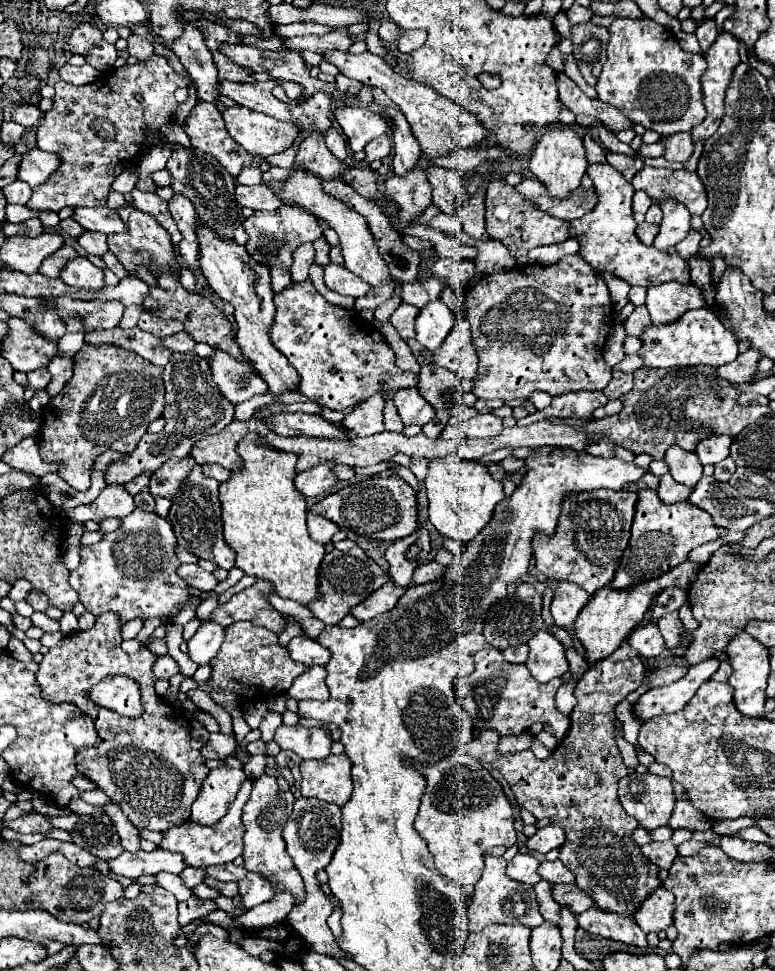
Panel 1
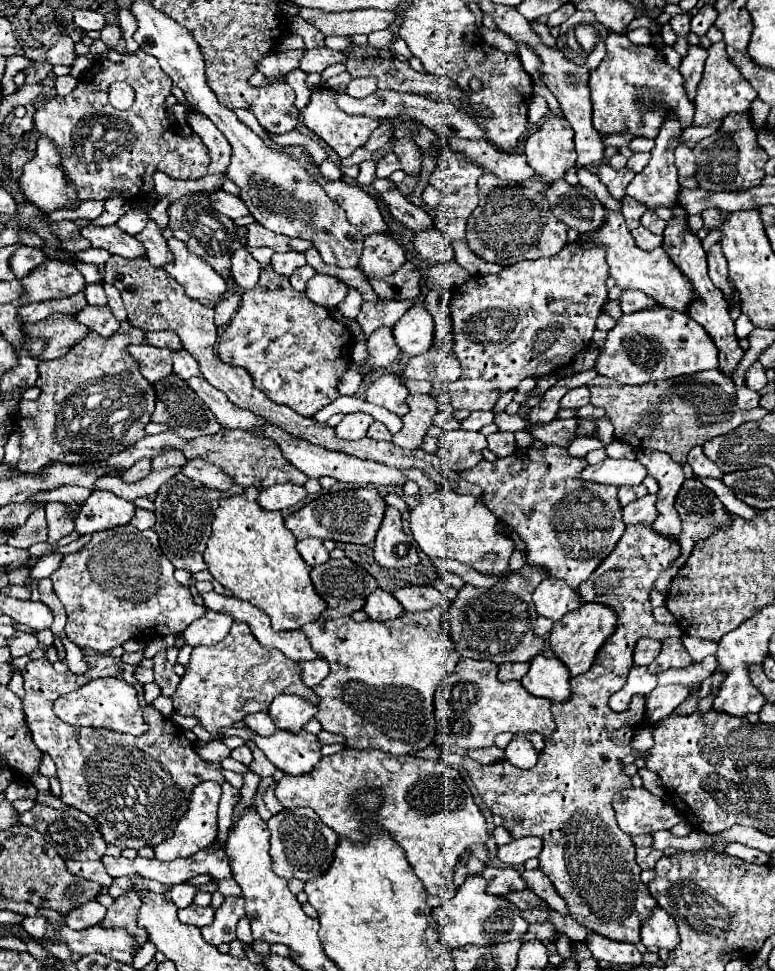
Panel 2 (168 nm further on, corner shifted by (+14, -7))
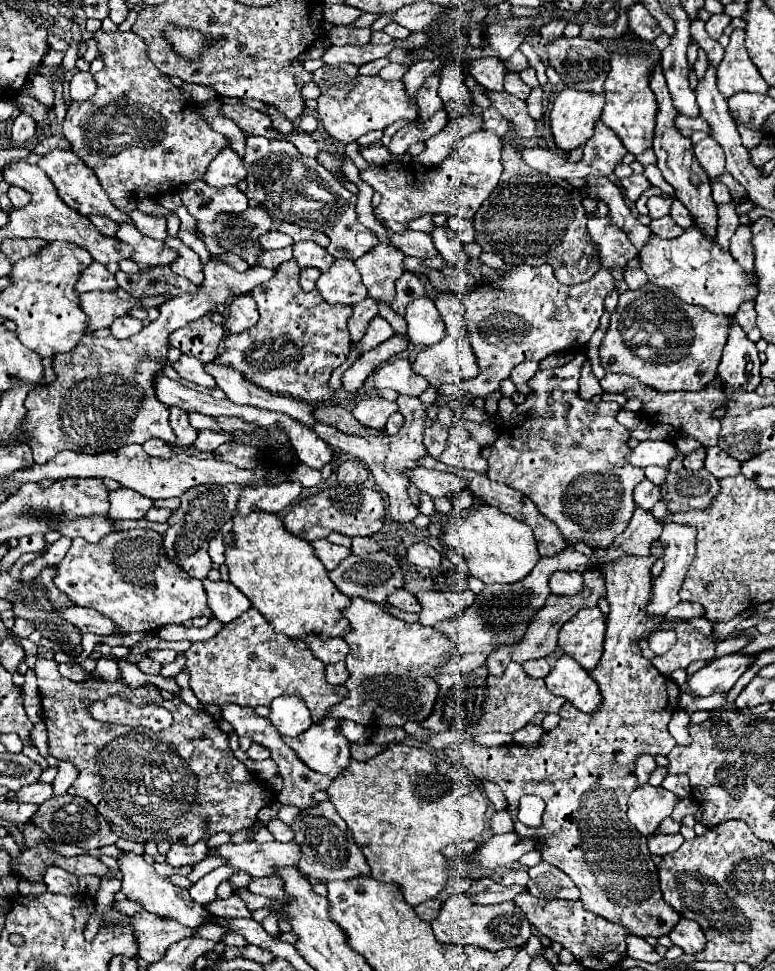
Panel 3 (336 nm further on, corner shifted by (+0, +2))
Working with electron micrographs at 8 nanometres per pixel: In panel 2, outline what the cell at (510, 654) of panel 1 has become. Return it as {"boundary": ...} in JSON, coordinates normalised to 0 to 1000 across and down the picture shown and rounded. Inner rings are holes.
{"boundary":[[[653,682],[650,686],[643,686],[643,696],[648,700],[671,700],[681,692],[681,682]]]}

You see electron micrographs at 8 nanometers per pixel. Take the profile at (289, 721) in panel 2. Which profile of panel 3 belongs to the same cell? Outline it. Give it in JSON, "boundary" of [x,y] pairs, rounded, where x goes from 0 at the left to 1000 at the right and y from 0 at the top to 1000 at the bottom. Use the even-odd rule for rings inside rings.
{"boundary":[[[359,718],[348,726],[348,745],[359,751],[359,755],[366,759],[382,759],[400,751],[403,740],[400,732],[392,726],[387,718]]]}

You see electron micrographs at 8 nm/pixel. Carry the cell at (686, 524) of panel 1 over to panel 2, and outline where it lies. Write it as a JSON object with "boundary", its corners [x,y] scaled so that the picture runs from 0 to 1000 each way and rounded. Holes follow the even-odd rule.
{"boundary":[[[808,542],[805,552],[797,556],[790,571],[764,589],[764,593],[751,599],[748,614],[756,620],[774,620],[795,628],[797,632],[797,645],[795,651],[785,657],[785,661],[772,669],[772,676],[764,684],[764,688],[751,694],[735,698],[735,711],[738,717],[730,723],[715,723],[712,725],[712,737],[717,744],[717,752],[710,760],[705,760],[705,768],[694,779],[694,787],[684,793],[672,793],[655,785],[640,785],[640,787],[617,787],[606,779],[594,779],[572,773],[568,781],[581,788],[601,791],[625,822],[627,830],[637,836],[650,840],[650,853],[661,857],[663,863],[676,861],[697,861],[702,863],[702,873],[694,882],[697,896],[712,906],[717,919],[730,927],[738,947],[748,950],[751,954],[759,954],[759,958],[777,962],[787,968],[797,970],[813,970],[821,972],[826,968],[826,950],[841,939],[846,933],[846,927],[836,921],[834,910],[826,908],[826,892],[818,886],[818,869],[810,859],[800,855],[792,842],[790,834],[790,820],[797,814],[805,814],[813,809],[813,801],[803,795],[805,787],[818,785],[821,779],[834,779],[834,774],[818,774],[813,770],[813,760],[821,754],[821,750],[828,746],[831,739],[831,721],[815,721],[813,729],[808,733],[792,733],[785,727],[785,719],[800,711],[808,702],[810,690],[818,684],[815,682],[815,669],[818,663],[839,655],[839,647],[846,643],[841,636],[841,622],[839,622],[839,608],[844,606],[846,595],[865,587],[865,583],[877,575],[877,560],[875,556],[867,558],[867,554],[857,554],[857,550],[846,550],[841,542]]]}

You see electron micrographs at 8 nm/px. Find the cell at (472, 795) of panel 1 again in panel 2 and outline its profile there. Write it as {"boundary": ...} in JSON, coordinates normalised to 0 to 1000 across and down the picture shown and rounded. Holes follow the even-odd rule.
{"boundary":[[[441,772],[431,779],[415,779],[408,791],[397,797],[369,797],[356,812],[356,822],[366,832],[400,830],[421,851],[452,865],[465,865],[465,838],[449,826],[452,820],[470,812],[488,809],[495,818],[495,828],[488,844],[506,863],[521,873],[534,900],[547,908],[555,923],[586,925],[591,912],[586,910],[586,894],[591,884],[609,869],[627,869],[632,859],[627,842],[619,836],[612,820],[588,791],[575,783],[547,783],[534,779],[506,779],[493,772]]]}

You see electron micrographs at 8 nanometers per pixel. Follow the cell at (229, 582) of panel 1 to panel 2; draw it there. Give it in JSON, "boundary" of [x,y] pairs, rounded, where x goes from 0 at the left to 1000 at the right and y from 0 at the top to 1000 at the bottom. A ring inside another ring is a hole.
{"boundary":[[[170,540],[119,550],[119,556],[106,566],[83,573],[77,585],[65,595],[70,599],[70,610],[88,632],[85,655],[103,667],[139,671],[139,667],[157,665],[157,661],[186,653],[230,653],[266,632],[266,624],[254,623],[245,608],[227,599],[225,583],[206,566],[204,550],[199,546],[178,546]]]}

